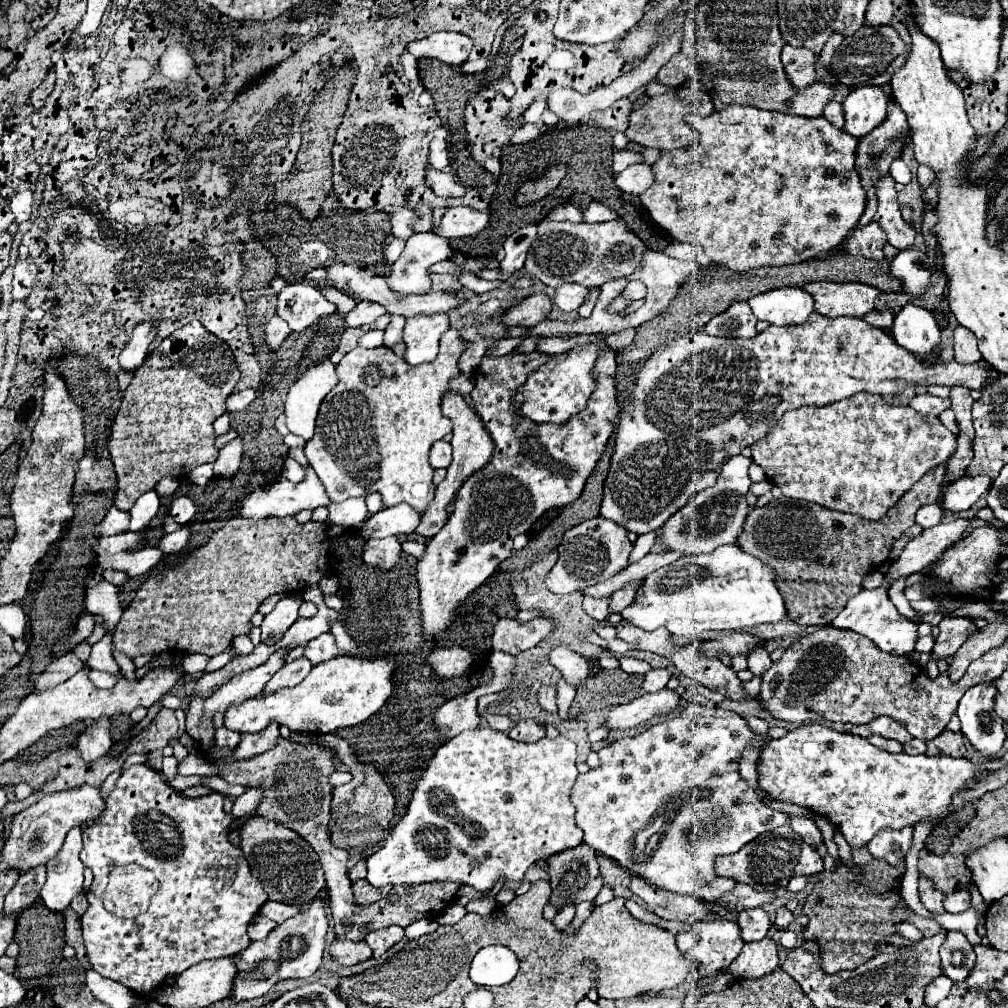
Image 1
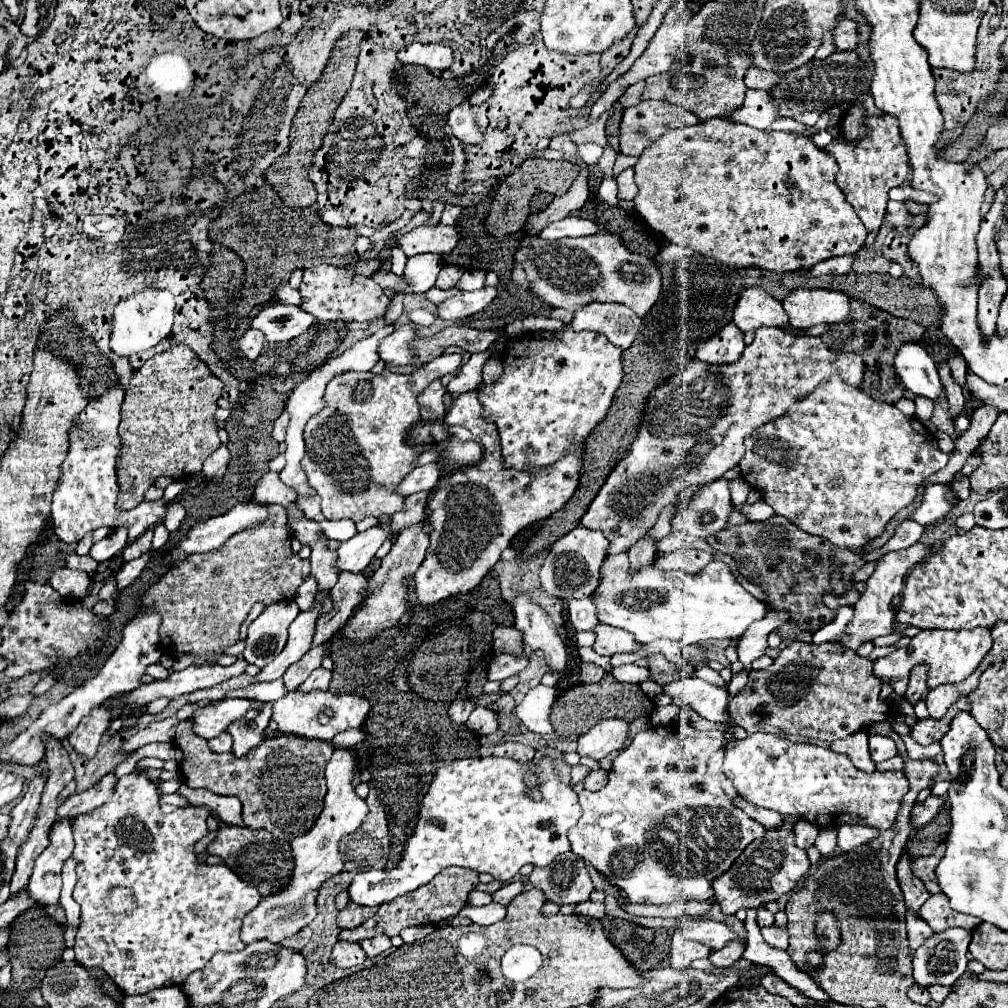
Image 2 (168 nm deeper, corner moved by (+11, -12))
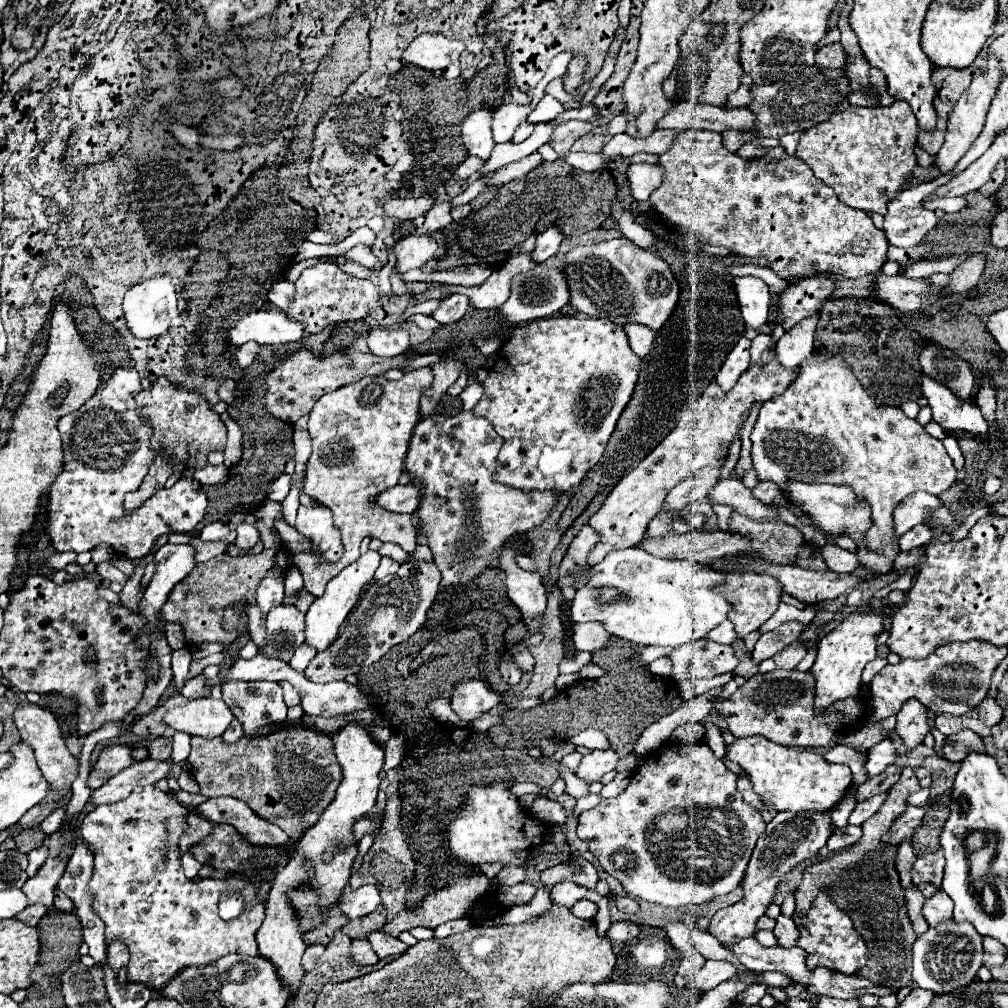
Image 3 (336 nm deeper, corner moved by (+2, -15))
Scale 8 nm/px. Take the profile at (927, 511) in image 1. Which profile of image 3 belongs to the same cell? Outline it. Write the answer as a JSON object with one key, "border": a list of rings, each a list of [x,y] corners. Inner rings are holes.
{"border":[[[917,524],[915,528],[911,528],[909,532],[905,532],[899,538],[899,550],[901,552],[909,552],[913,548],[921,548],[921,546],[929,544],[933,538],[935,538],[933,532],[925,524]]]}

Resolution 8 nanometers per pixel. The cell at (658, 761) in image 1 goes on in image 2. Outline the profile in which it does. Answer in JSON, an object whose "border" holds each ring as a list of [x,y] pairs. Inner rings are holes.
{"border":[[[676,725],[650,727],[646,731],[640,731],[638,735],[634,735],[630,747],[626,747],[618,753],[616,759],[612,759],[606,787],[596,793],[586,789],[578,793],[582,817],[568,831],[572,851],[590,861],[596,871],[600,871],[610,883],[620,887],[630,903],[662,905],[712,899],[713,880],[730,869],[730,865],[746,849],[748,843],[766,835],[766,829],[760,823],[750,819],[733,803],[733,799],[739,794],[732,782],[723,775],[721,768],[725,757],[721,750],[724,731],[696,732],[690,725],[684,725],[682,731],[684,735],[680,735],[680,727]],[[704,787],[709,790],[713,806],[728,809],[696,809],[696,805],[700,805],[700,791]]]}

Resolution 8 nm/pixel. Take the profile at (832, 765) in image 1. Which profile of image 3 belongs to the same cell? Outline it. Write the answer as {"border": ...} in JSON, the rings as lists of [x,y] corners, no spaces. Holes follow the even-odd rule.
{"border":[[[765,736],[737,738],[727,746],[727,758],[737,762],[749,774],[753,790],[759,796],[767,798],[775,810],[827,812],[837,806],[837,802],[847,794],[847,788],[851,786],[849,766],[829,764],[821,754],[809,750],[773,744]]]}

